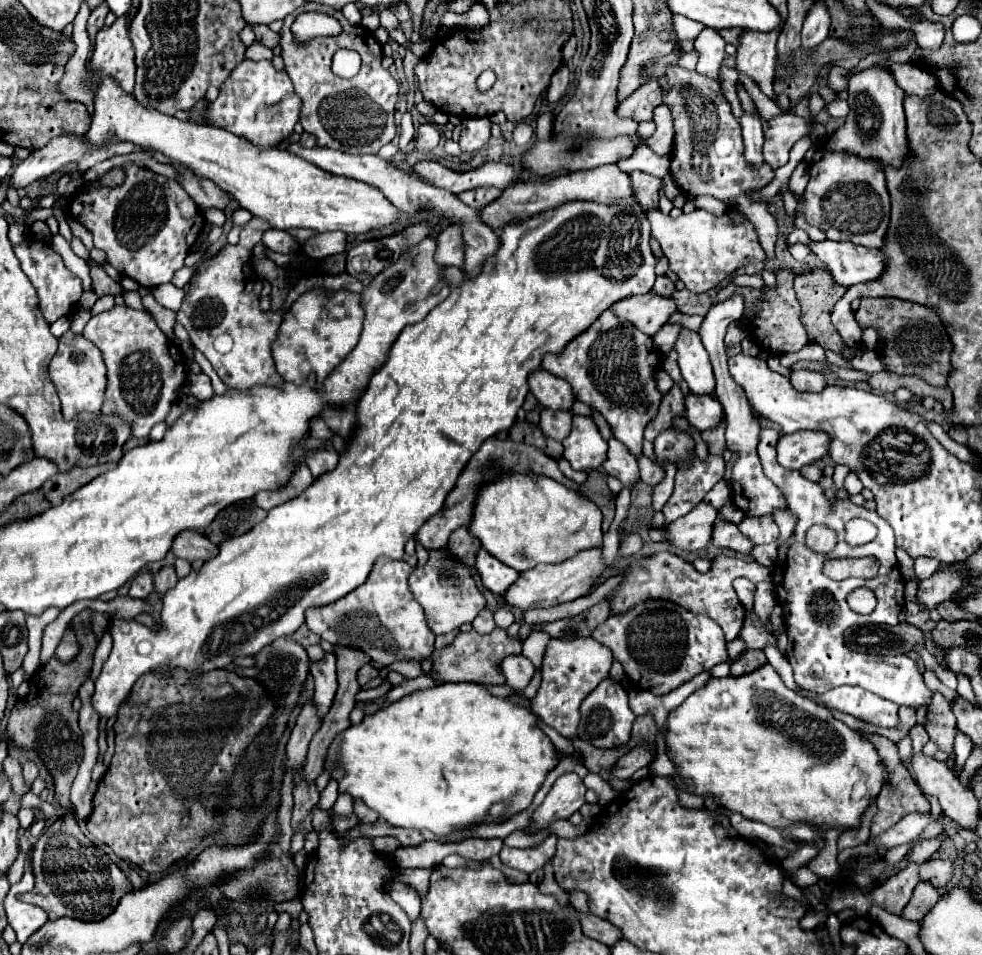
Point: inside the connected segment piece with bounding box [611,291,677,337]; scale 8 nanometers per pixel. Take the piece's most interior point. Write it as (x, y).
(648, 312)

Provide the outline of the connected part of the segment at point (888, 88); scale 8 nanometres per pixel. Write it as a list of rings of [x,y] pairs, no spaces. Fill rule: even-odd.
[[[873,65],[873,67],[869,67],[869,69],[863,69],[861,73],[857,73],[855,77],[851,77],[851,79],[849,79],[849,97],[847,97],[847,101],[849,101],[849,105],[851,105],[853,109],[849,111],[845,125],[841,125],[841,127],[835,131],[835,135],[833,135],[833,137],[831,137],[831,139],[829,139],[829,141],[827,141],[823,147],[820,147],[820,149],[812,146],[805,154],[804,158],[808,162],[815,162],[819,161],[819,159],[823,157],[823,153],[825,153],[825,151],[849,151],[849,153],[853,153],[853,155],[859,155],[859,157],[877,157],[877,159],[881,159],[881,161],[883,161],[883,165],[895,165],[895,167],[897,167],[897,165],[901,165],[901,163],[903,163],[903,159],[905,159],[905,157],[907,157],[907,153],[909,153],[909,147],[907,147],[907,137],[905,137],[905,115],[903,115],[903,99],[905,99],[905,93],[903,93],[903,89],[897,85],[897,81],[895,81],[893,73],[891,73],[891,71],[889,71],[885,65]],[[861,99],[871,99],[873,103],[877,103],[877,107],[879,107],[879,113],[881,113],[881,125],[879,125],[879,133],[873,133],[873,135],[869,135],[867,139],[857,139],[857,127],[859,127],[859,123],[857,123],[857,115],[855,115],[855,111],[853,111],[853,109],[855,109],[855,103],[861,103]]]

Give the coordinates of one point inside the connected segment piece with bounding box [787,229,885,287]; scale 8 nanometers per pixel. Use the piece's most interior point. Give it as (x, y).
(848, 263)

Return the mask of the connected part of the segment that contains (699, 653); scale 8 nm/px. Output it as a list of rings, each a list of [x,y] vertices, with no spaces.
[[[647,599],[621,615],[609,617],[591,637],[613,651],[613,657],[623,665],[625,673],[639,689],[647,689],[655,695],[665,695],[697,673],[727,661],[721,627],[713,619],[691,613],[665,599]]]

